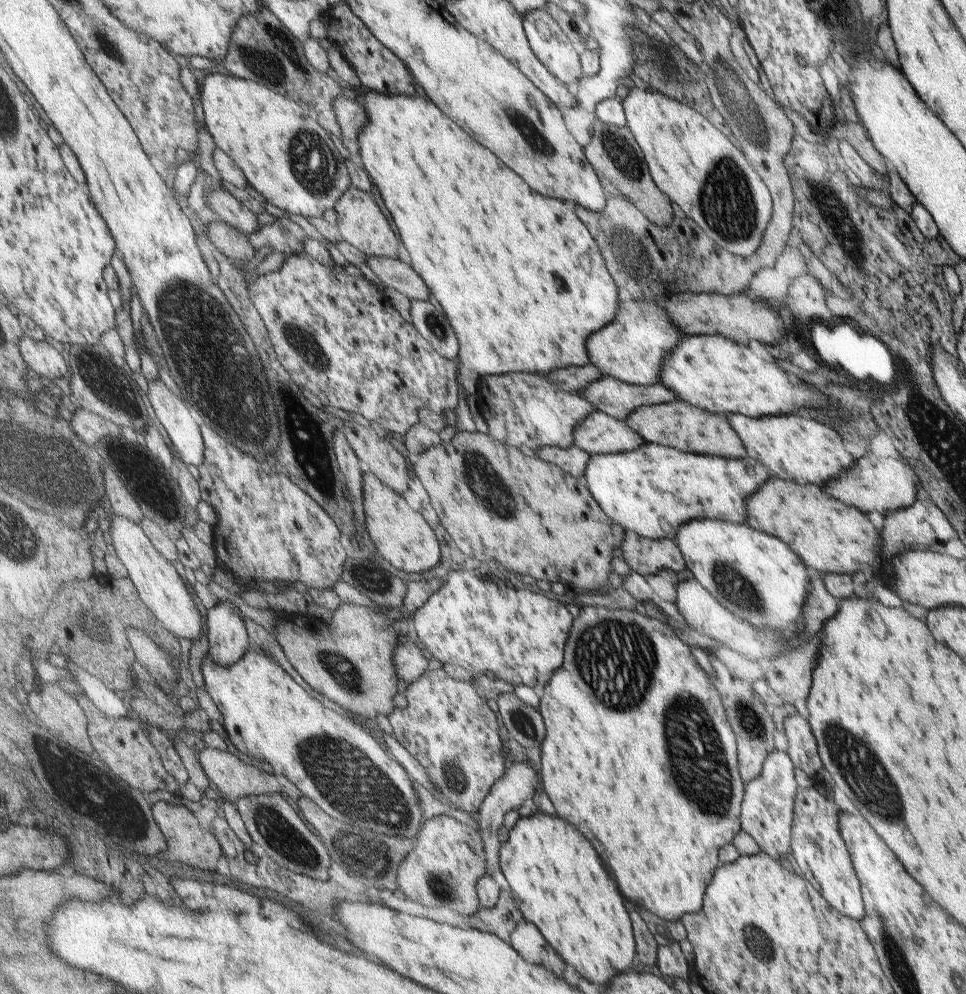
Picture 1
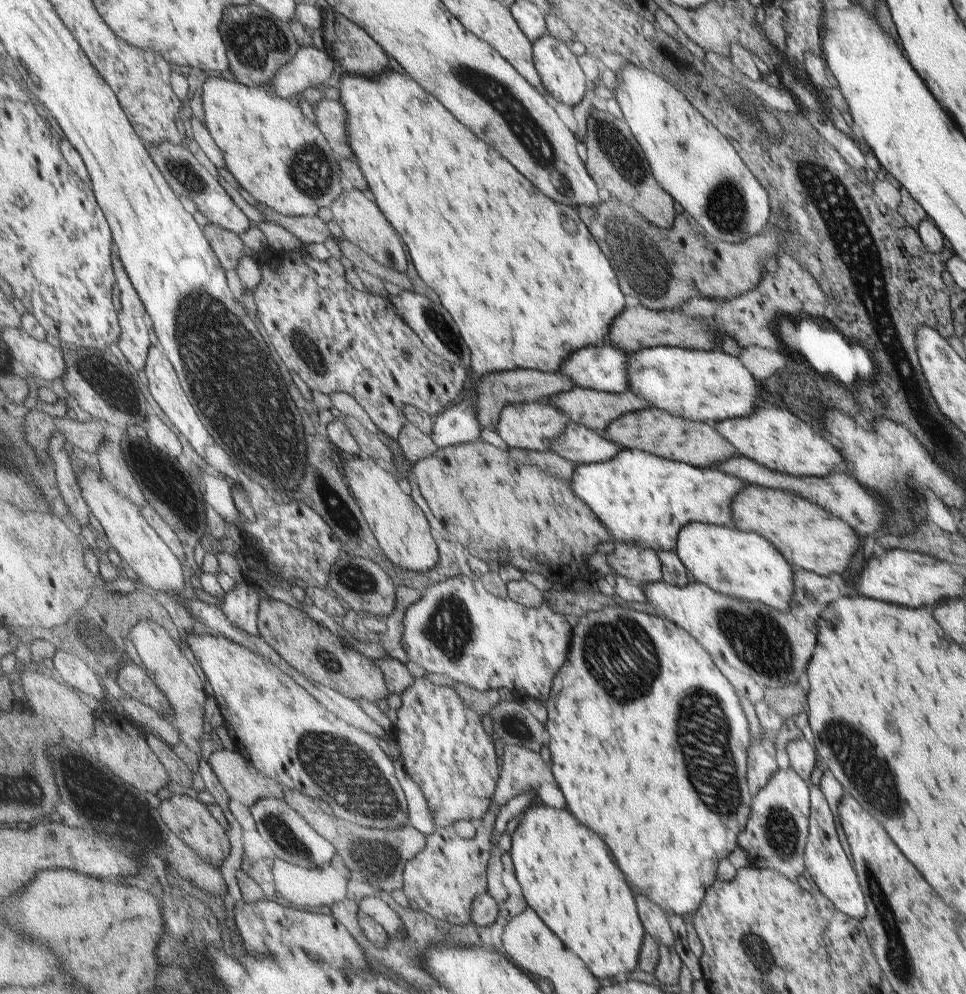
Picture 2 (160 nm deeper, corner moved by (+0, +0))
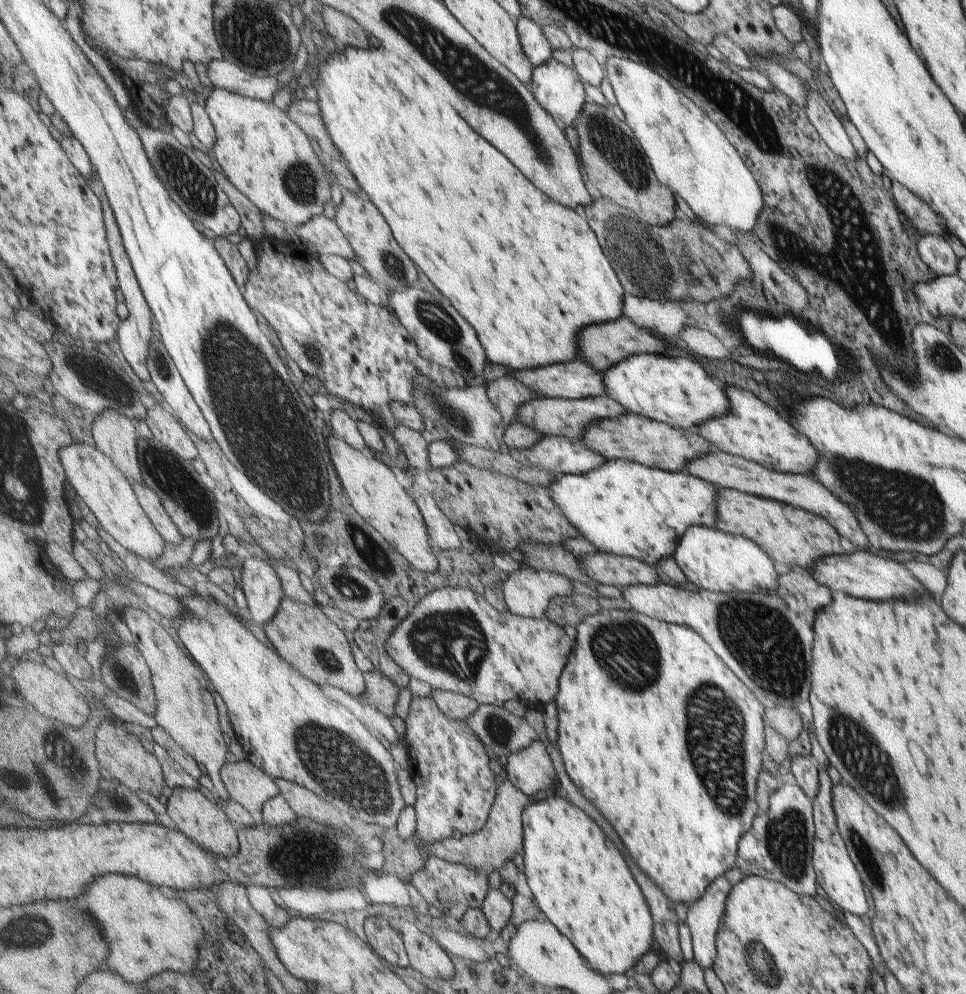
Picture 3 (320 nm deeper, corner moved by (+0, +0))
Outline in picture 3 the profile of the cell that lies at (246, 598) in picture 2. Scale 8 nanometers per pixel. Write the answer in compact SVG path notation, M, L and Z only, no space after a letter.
M249 557L243 562L241 584L248 614L263 627L278 615L285 590L273 564L260 557Z

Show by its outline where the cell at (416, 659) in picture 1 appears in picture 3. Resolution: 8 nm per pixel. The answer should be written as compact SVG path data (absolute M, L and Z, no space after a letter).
M377 670L364 673L366 691L355 696L359 702L371 705L389 718L395 716L395 704L399 700L399 689L394 682Z

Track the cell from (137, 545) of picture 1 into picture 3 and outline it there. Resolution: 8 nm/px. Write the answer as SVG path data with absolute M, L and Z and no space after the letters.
M75 442L60 450L60 458L66 478L94 513L108 537L117 540L133 554L150 561L154 561L157 556L163 554L166 540L149 518L128 476L109 455L103 454L101 449L93 444Z

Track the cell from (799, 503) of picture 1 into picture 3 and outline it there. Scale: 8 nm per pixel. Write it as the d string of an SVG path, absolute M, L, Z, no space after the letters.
M715 486L714 490L716 522L713 527L724 533L747 537L771 561L775 560L792 568L799 567L808 572L808 568L820 558L843 554L838 532L820 516L781 501L765 500L733 489Z

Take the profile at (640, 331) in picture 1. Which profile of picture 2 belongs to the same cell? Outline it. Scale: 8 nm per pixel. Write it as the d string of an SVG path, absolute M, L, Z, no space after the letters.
M609 343L588 346L573 354L559 372L569 377L577 387L606 393L624 393L629 391L628 356L629 353L615 345L609 346Z

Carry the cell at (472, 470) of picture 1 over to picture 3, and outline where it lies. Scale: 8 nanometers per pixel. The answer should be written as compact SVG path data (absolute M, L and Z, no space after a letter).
M463 461L444 469L431 469L427 472L430 482L437 486L434 491L439 508L453 524L469 528L482 540L492 540L499 550L520 549L522 540L533 539L554 547L562 544L565 538L582 536L576 526L559 510L551 490L539 485L482 469Z

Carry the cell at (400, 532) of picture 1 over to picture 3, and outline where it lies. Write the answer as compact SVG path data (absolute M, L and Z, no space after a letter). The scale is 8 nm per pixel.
M328 438L330 456L336 472L352 500L357 512L368 520L409 562L416 568L433 574L437 570L436 551L434 550L425 517L414 498L397 482L395 470L381 462L377 455L365 456L361 449L337 438Z

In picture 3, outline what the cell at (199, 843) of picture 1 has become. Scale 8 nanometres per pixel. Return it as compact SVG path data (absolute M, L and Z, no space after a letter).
M189 787L172 789L167 800L167 814L175 822L177 829L212 853L228 857L240 851L239 827L232 822L221 805L211 802L201 790Z

